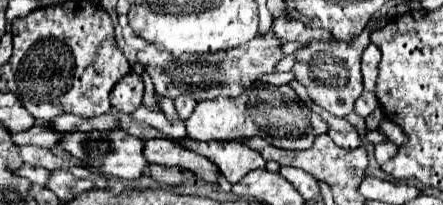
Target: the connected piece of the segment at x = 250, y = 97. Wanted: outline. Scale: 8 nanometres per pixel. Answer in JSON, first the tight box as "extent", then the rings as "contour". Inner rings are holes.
{"extent":[186,84,328,150],"contour":[[[286,84],[286,86],[270,86],[268,90],[264,88],[244,90],[244,94],[240,94],[238,98],[214,98],[198,102],[192,116],[186,122],[186,130],[192,140],[224,142],[260,136],[266,138],[276,148],[304,150],[312,146],[316,136],[328,134],[328,124],[318,114],[314,114]]]}

